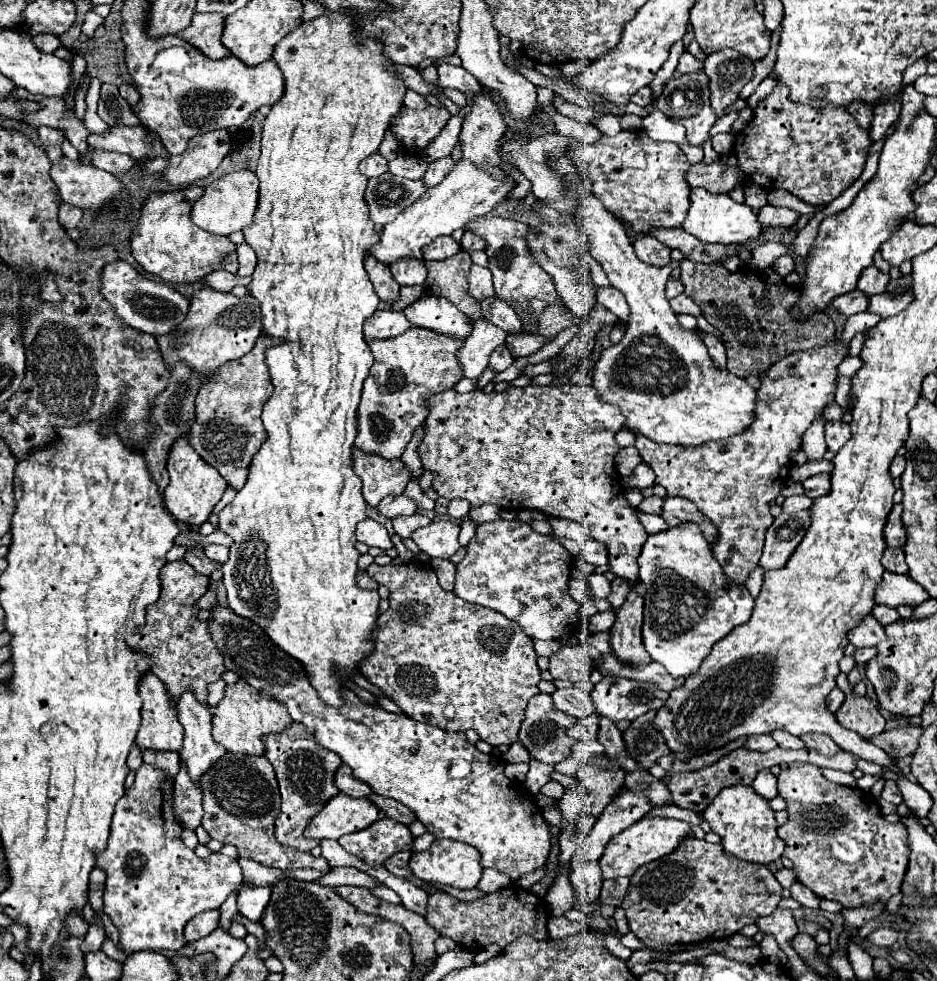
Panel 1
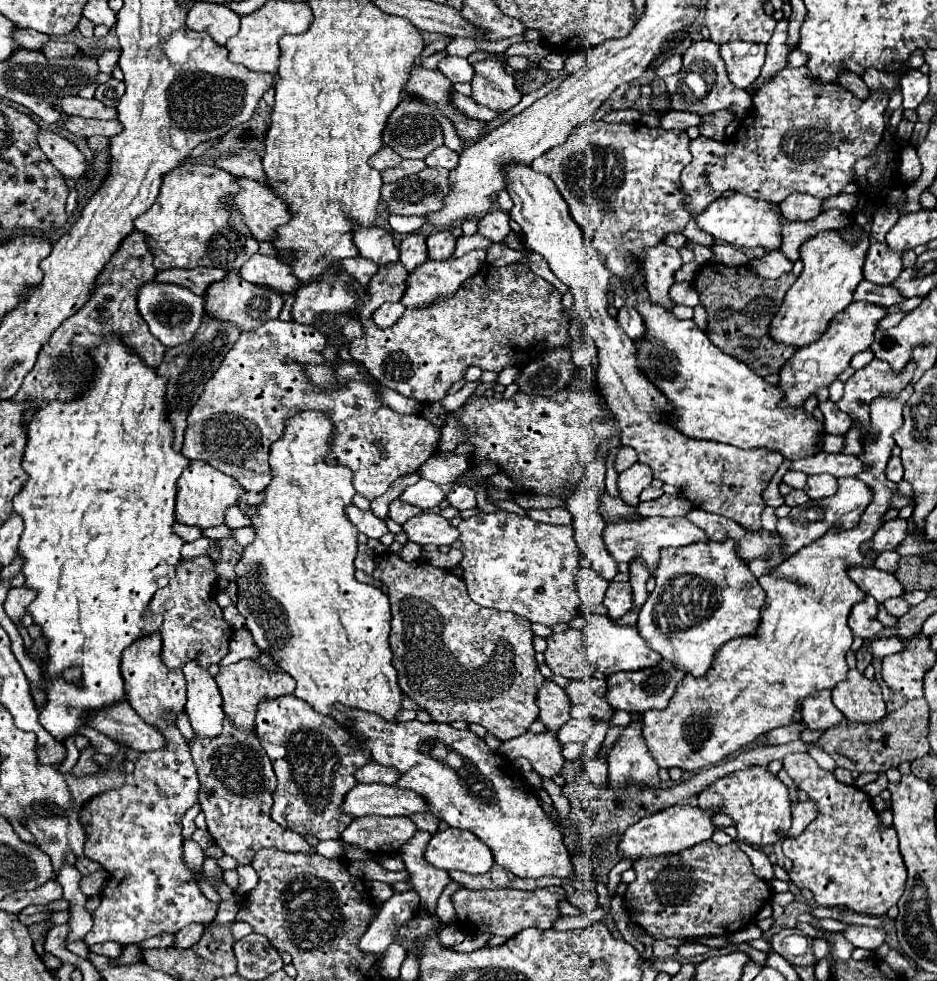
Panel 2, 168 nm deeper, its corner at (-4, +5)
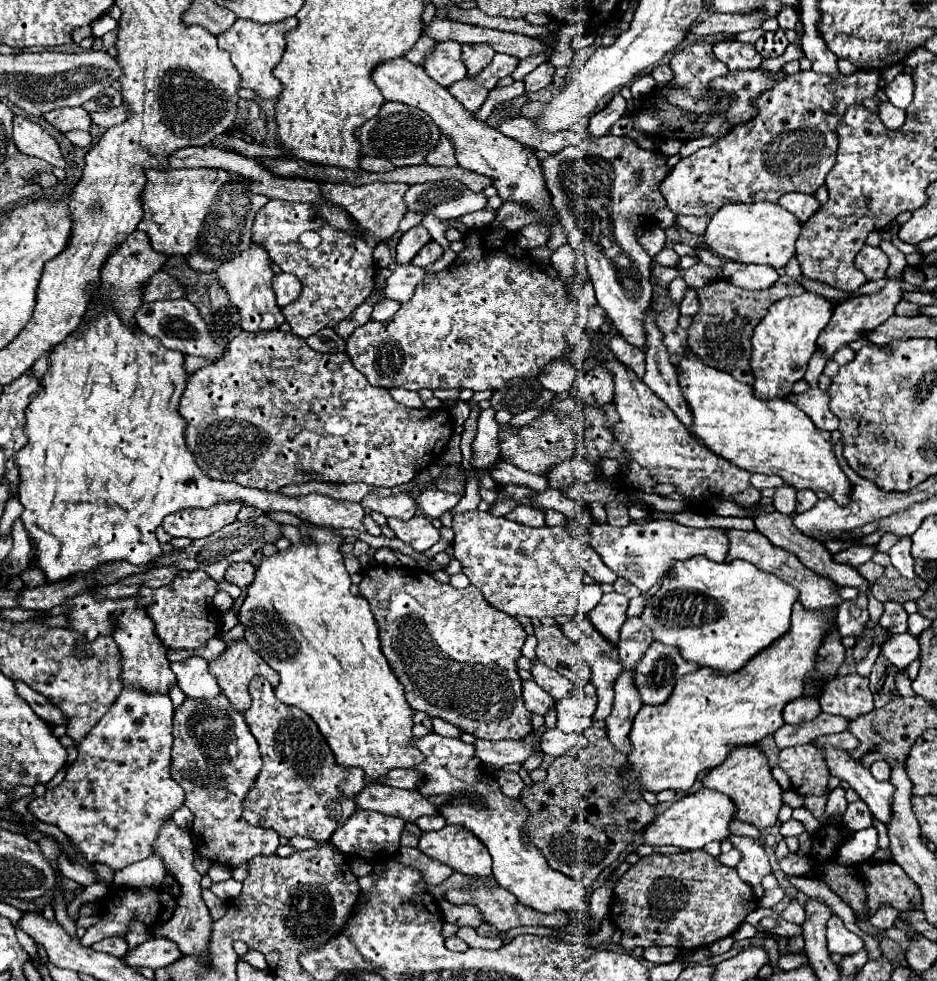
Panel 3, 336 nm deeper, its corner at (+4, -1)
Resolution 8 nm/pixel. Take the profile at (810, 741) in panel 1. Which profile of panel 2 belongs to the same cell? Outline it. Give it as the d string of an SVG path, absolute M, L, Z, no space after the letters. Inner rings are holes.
M819 690L805 696L801 704L801 716L811 730L827 730L835 726L835 722L843 720L843 714L839 714L831 702L831 690Z

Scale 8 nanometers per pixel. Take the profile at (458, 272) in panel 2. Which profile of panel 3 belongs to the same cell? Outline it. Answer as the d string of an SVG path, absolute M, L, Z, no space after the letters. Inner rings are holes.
M403 264L393 270L393 274L387 278L385 286L385 296L397 302L407 302L409 296L413 296L415 286L423 280L427 274L437 274L437 272L425 272L423 268L417 268L413 264Z

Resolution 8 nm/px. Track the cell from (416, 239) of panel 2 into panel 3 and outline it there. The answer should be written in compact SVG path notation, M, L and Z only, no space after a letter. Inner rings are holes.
M419 224L419 226L413 226L411 230L407 230L401 238L399 238L399 242L397 242L397 248L395 248L395 262L397 264L409 264L413 258L415 258L415 254L427 244L431 240L431 236L429 236L429 232Z

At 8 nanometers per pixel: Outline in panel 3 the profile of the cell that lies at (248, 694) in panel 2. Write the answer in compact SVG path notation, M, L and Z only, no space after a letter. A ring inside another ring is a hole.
M243 640L231 644L217 660L209 664L209 668L229 704L239 712L245 712L251 706L247 688L255 676L267 678L273 688L279 684L275 670L271 670Z

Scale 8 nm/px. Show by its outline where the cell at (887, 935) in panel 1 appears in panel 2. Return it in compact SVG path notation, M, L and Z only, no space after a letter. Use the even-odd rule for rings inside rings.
M849 926L843 932L843 938L851 942L855 948L865 950L877 950L885 942L885 930L883 928L867 928L867 926Z

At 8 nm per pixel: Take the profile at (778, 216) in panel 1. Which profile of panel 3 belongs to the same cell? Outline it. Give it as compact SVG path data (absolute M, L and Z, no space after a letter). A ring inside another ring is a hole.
M787 194L777 204L789 210L801 224L805 224L819 210L819 202L815 200L815 196L807 196L807 194Z

